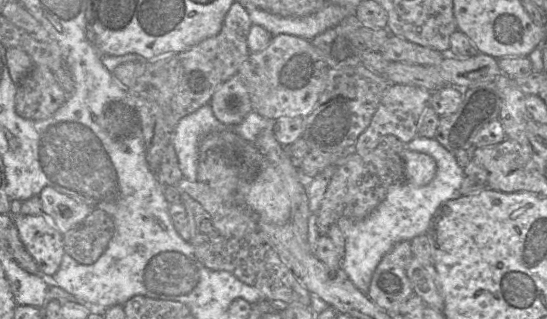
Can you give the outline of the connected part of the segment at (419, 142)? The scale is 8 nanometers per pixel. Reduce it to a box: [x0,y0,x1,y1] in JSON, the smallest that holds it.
[336,136,465,294]

